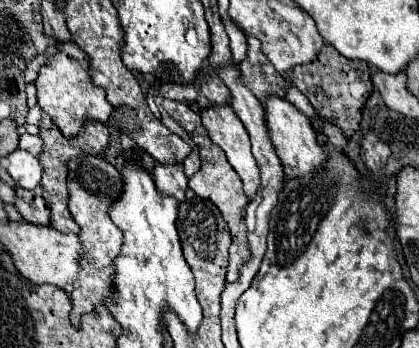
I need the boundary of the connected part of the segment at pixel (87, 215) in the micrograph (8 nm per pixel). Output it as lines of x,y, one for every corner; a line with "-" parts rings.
83,157
69,161
69,177
67,177
67,189
69,189
69,211
79,223
79,239
83,241
83,259
81,259
81,273
73,287
73,311
71,311
71,323
75,329
81,325
81,317
85,313
93,313
95,305
105,305
105,299
113,295
115,291
115,269
113,261
123,245
123,233
117,229
117,225
109,217
109,205
117,201
123,193
123,177
115,169
115,165
107,163
103,157

